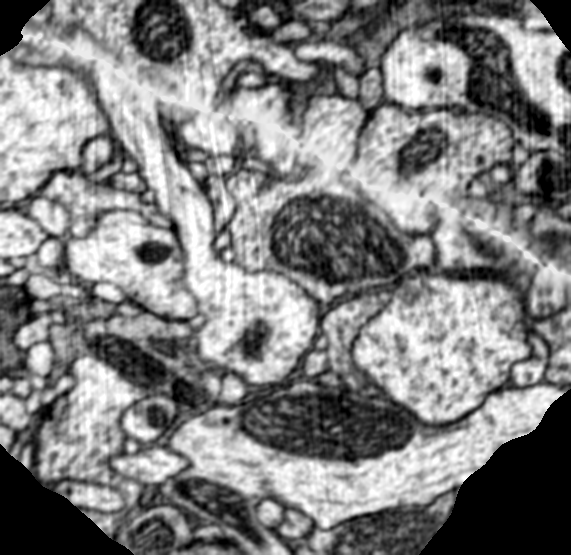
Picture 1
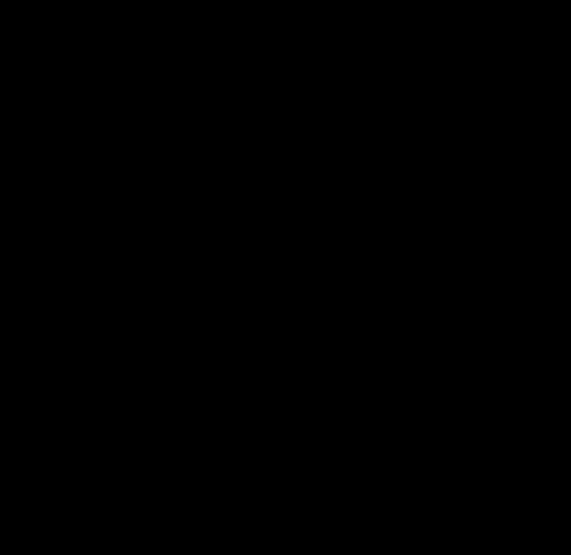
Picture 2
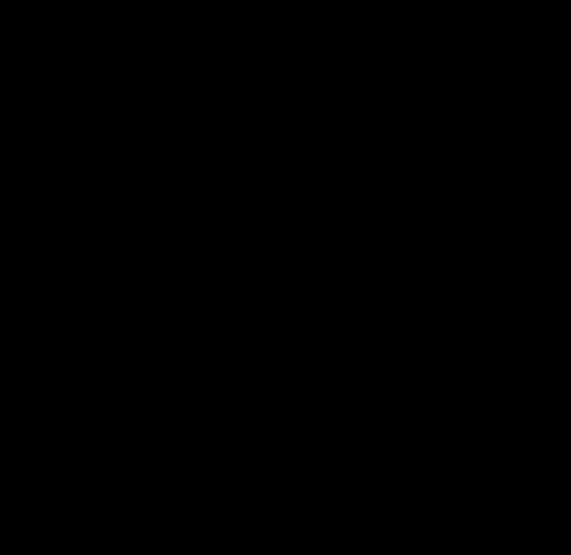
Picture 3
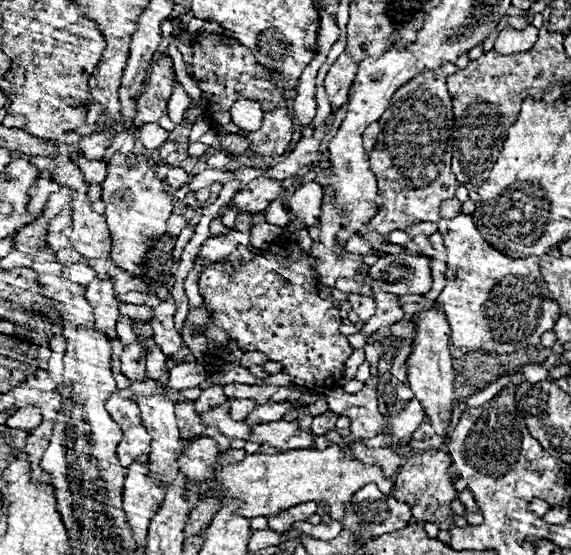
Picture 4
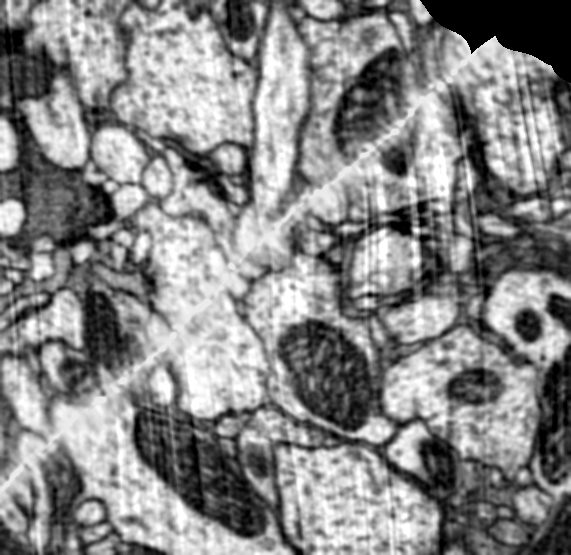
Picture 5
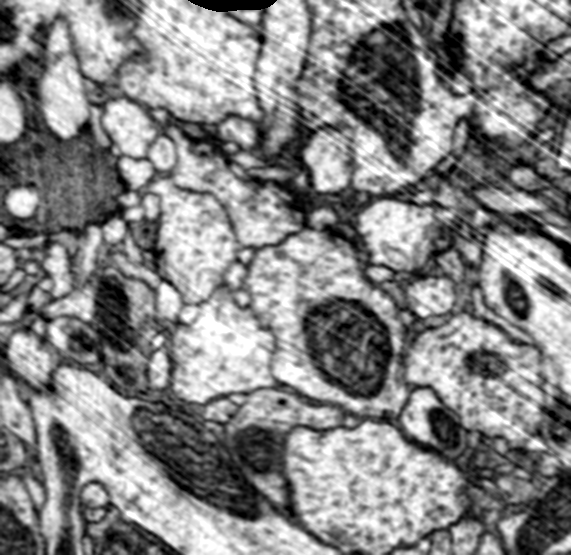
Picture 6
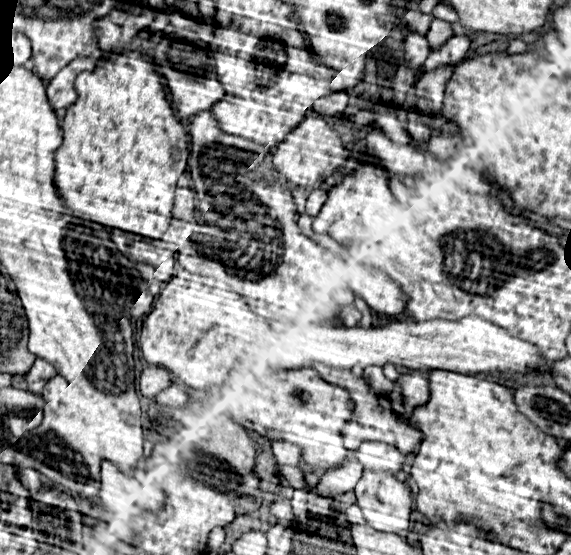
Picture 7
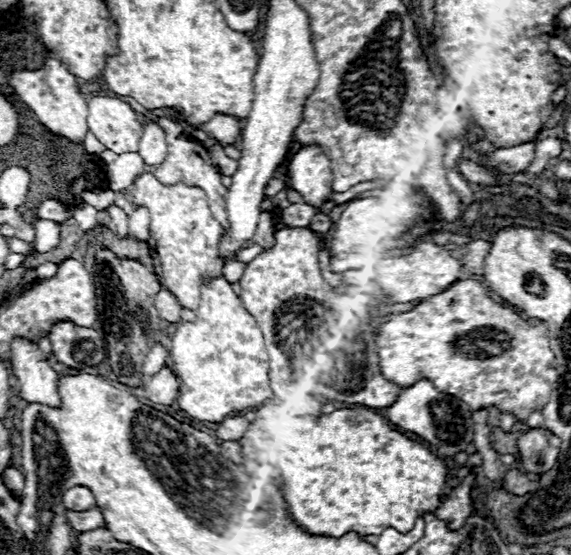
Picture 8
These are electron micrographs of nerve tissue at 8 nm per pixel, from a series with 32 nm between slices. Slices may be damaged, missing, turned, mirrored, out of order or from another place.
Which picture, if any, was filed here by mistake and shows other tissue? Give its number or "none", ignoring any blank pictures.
4

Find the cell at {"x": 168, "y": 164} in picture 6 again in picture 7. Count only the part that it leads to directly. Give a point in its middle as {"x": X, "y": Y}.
{"x": 375, "y": 454}

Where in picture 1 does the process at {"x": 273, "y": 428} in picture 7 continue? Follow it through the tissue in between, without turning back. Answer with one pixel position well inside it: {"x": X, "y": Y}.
{"x": 126, "y": 250}

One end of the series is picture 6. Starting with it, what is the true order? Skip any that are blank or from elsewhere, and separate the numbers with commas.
6, 5, 8, 7, 1

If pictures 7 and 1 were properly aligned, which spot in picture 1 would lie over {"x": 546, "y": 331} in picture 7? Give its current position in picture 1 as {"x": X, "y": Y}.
{"x": 81, "y": 2}

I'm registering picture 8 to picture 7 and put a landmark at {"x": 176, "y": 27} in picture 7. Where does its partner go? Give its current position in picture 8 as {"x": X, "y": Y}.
{"x": 476, "y": 444}

